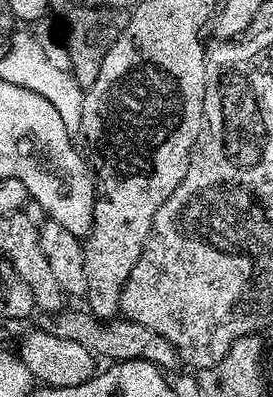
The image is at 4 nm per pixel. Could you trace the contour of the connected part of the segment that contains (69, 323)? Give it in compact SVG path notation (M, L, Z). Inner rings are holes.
M65 308L55 314L40 315L40 320L37 322L38 329L61 339L75 340L79 344L89 347L92 353L98 357L105 356L111 358L107 360L113 362L144 358L165 370L170 370L169 368L176 363L178 364L178 354L173 346L169 344L169 340L163 336L158 336L152 329L145 328L144 325L130 322L124 318L105 323L95 319L90 311L81 310Z

